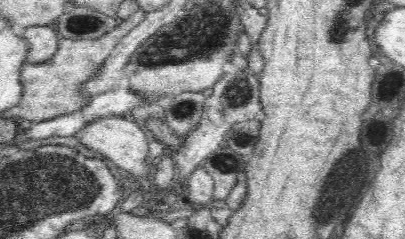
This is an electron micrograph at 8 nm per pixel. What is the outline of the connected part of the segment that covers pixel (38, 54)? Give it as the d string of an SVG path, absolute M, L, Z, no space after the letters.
M54 24L33 25L24 31L24 35L32 43L31 53L28 55L29 64L49 61L57 53L62 39Z

